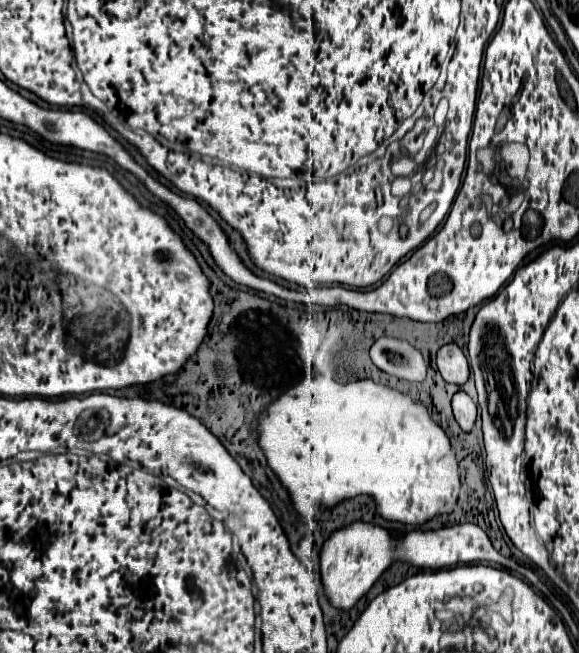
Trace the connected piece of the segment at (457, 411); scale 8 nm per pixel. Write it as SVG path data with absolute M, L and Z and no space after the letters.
M458 390L452 396L452 412L454 412L458 426L464 432L470 432L474 426L474 420L476 420L476 404L470 400L470 396L466 392Z

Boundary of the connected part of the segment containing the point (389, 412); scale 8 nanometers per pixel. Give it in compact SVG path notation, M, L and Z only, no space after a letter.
M308 376L304 378L300 384L296 384L294 388L290 388L288 392L284 392L278 400L274 400L268 406L268 414L264 418L260 418L258 422L258 432L260 432L260 446L268 458L268 466L276 472L276 476L282 480L282 484L288 488L296 508L302 512L302 516L306 520L314 518L314 504L322 504L324 508L336 506L340 500L344 498L354 498L358 494L370 494L376 504L378 504L378 512L382 518L386 520L396 520L402 524L424 524L426 520L434 518L436 514L448 514L454 510L454 504L458 500L458 492L460 492L460 478L458 478L458 464L454 458L454 452L450 448L450 442L446 438L446 434L442 432L442 428L428 416L426 408L422 408L422 404L418 404L416 400L410 400L410 396L402 396L400 392L374 384L372 380L362 380L362 382L350 382L350 384L338 384L330 378L324 376Z

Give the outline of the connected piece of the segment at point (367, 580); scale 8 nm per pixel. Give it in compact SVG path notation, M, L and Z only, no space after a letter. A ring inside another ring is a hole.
M354 520L352 524L334 530L322 544L320 576L322 576L324 594L334 608L350 610L376 584L382 572L386 572L394 562L400 560L418 568L432 568L432 570L442 570L468 562L494 562L510 572L520 574L532 586L536 586L538 580L538 576L532 570L498 554L490 544L486 532L476 524L456 524L438 530L410 530L406 534L396 534L378 524L374 526L372 522Z

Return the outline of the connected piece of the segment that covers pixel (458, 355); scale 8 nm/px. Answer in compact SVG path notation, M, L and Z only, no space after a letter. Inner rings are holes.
M446 344L438 350L436 366L446 382L464 384L468 380L468 372L470 372L468 360L456 344Z

